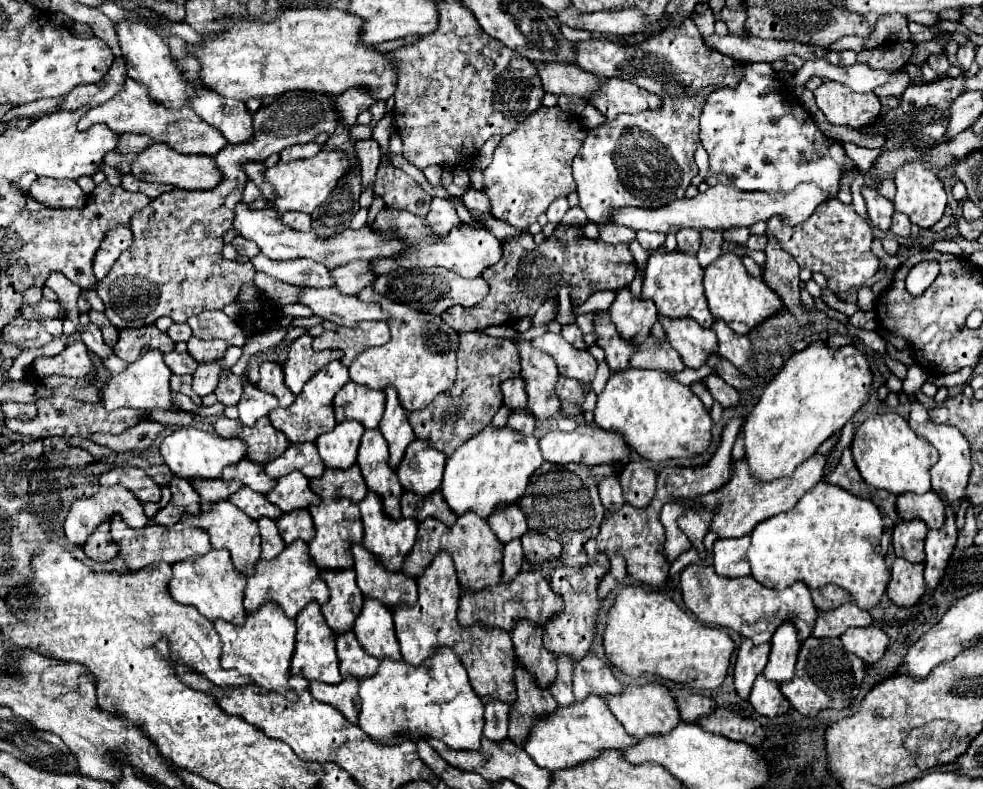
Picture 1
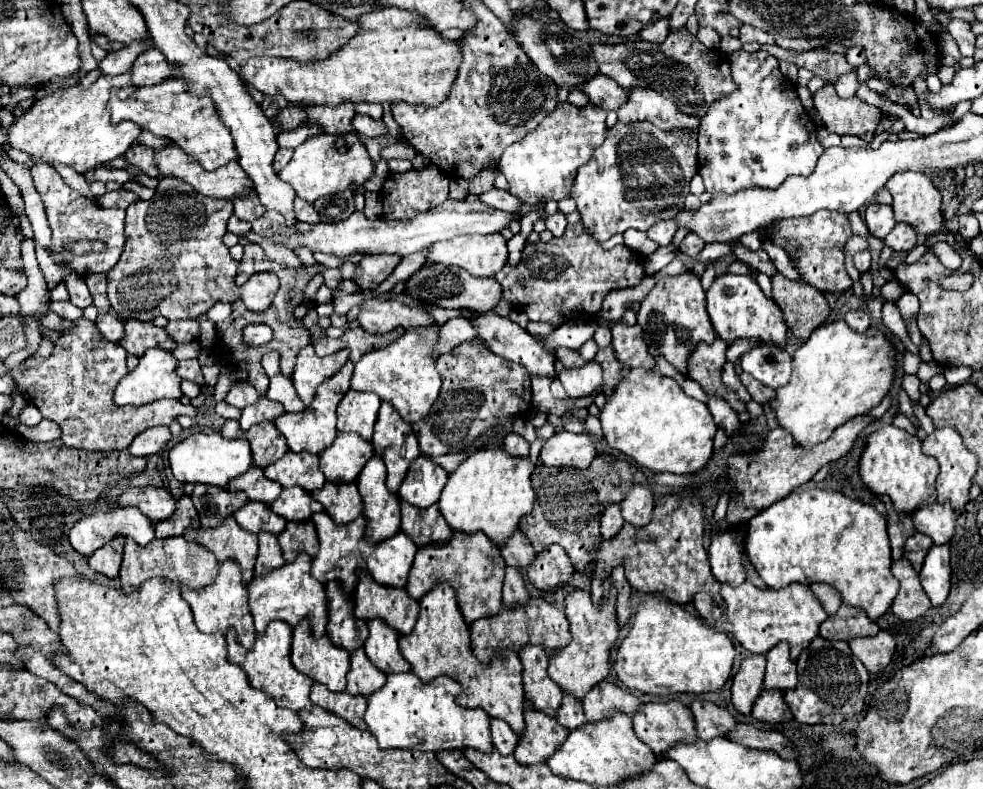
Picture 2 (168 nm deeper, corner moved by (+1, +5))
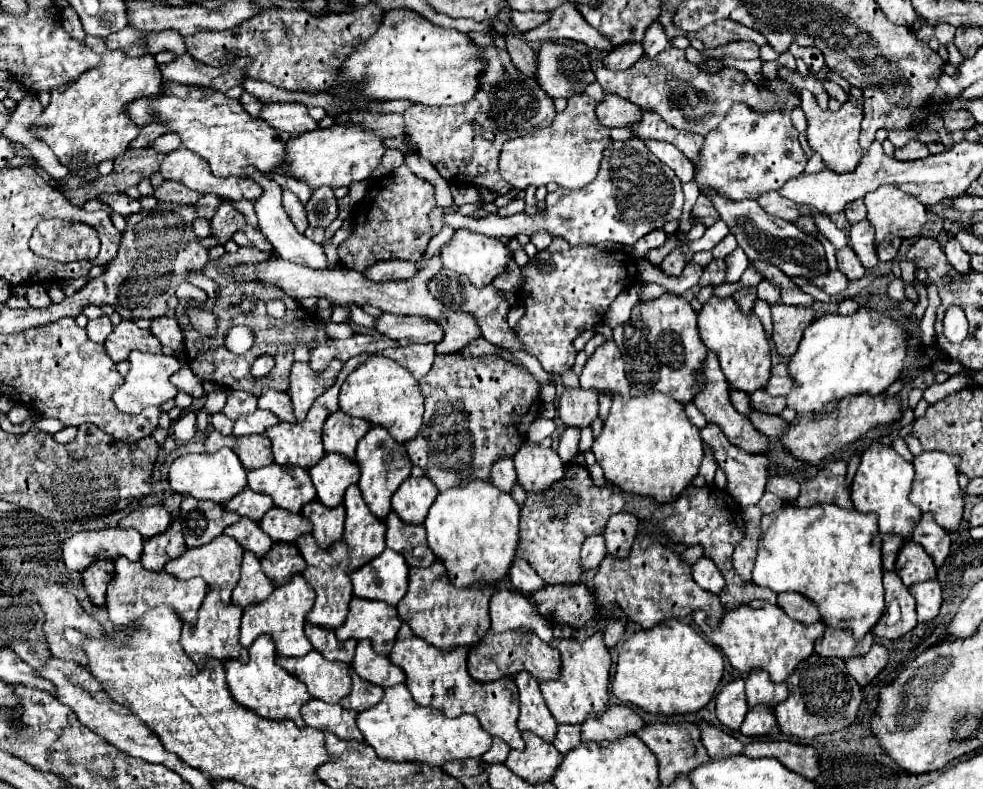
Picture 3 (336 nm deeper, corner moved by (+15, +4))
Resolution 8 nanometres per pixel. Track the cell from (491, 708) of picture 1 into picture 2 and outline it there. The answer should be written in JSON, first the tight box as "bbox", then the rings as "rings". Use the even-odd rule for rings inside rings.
{"bbox":[490,719,520,755],"rings":[[[492,719],[492,721],[490,721],[490,729],[492,729],[494,747],[496,747],[502,755],[512,755],[520,737],[510,729],[510,725],[504,723],[504,721],[500,721],[500,719]]]}

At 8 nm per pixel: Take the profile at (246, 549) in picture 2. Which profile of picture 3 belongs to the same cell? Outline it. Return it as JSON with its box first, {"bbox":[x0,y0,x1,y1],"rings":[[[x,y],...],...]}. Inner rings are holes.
{"bbox":[164,534,244,604],"rings":[[[222,534],[220,538],[208,542],[208,544],[200,546],[200,548],[188,548],[184,552],[184,556],[178,556],[176,560],[170,560],[164,566],[164,570],[172,572],[174,576],[184,578],[184,580],[194,578],[194,576],[202,576],[210,588],[220,588],[220,596],[228,604],[230,602],[230,594],[232,594],[232,590],[234,590],[234,586],[236,586],[236,582],[240,578],[242,554],[244,554],[244,550],[240,548],[240,544],[236,544],[236,540],[232,540],[230,536]]]}

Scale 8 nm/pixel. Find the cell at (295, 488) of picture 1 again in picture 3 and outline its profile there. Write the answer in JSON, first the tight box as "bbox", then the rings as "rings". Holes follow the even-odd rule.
{"bbox":[260,506,312,542],"rings":[[[272,506],[264,520],[260,520],[260,526],[274,542],[296,542],[298,536],[312,532],[312,524],[302,514],[284,512],[284,508]]]}

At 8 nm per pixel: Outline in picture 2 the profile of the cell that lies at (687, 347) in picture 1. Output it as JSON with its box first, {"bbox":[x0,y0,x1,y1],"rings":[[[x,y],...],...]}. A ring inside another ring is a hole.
{"bbox":[688,339,750,423],"rings":[[[716,339],[716,343],[712,345],[702,343],[702,347],[698,347],[694,355],[690,355],[690,375],[688,377],[698,381],[708,397],[724,399],[736,411],[740,423],[748,423],[750,413],[746,411],[746,403],[742,403],[734,391],[726,389],[720,379],[722,367],[726,363],[726,349],[728,349],[728,343],[722,339]]]}

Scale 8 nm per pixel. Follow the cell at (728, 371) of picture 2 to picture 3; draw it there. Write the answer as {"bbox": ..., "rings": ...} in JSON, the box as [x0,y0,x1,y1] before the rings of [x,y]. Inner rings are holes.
{"bbox":[730,390,752,414],"rings":[[[730,390],[730,396],[732,396],[732,404],[738,412],[742,414],[748,414],[752,410],[750,406],[750,400],[748,400],[748,394],[746,392],[740,392],[740,390]]]}

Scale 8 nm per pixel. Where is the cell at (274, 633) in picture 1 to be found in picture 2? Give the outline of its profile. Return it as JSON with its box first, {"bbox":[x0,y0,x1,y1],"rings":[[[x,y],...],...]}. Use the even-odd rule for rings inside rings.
{"bbox":[226,621,314,711],"rings":[[[280,621],[270,623],[266,633],[256,637],[256,645],[252,651],[246,651],[240,643],[236,643],[234,631],[228,631],[226,641],[228,641],[228,661],[236,663],[244,669],[244,673],[248,675],[248,681],[254,689],[266,691],[276,701],[278,707],[286,707],[290,711],[312,709],[310,687],[314,685],[314,681],[310,677],[302,675],[300,671],[296,671],[294,665],[290,663],[290,643],[292,643],[292,627],[290,625],[280,623]]]}

